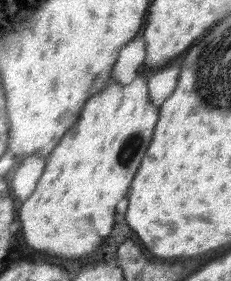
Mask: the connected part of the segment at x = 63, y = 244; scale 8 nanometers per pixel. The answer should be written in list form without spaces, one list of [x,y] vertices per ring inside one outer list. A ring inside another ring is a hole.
[[[142,73],[136,74],[134,80],[128,83],[128,85],[120,85],[118,80],[110,80],[103,90],[100,90],[94,94],[94,96],[86,100],[86,104],[82,108],[82,113],[78,118],[78,121],[68,129],[68,131],[62,136],[60,142],[56,144],[53,151],[47,157],[46,167],[40,176],[35,190],[28,196],[26,201],[22,202],[22,206],[18,210],[18,219],[22,224],[22,231],[24,231],[24,237],[26,237],[26,243],[34,249],[34,251],[40,251],[44,255],[58,255],[58,257],[68,257],[68,259],[78,259],[78,257],[86,257],[88,253],[94,251],[94,247],[98,247],[106,237],[108,233],[112,231],[114,227],[114,211],[116,211],[116,205],[122,197],[126,197],[128,189],[130,189],[130,183],[134,179],[138,168],[140,167],[142,158],[144,157],[146,150],[152,141],[152,135],[154,135],[154,128],[159,118],[159,107],[156,104],[150,102],[148,98],[148,81]]]

